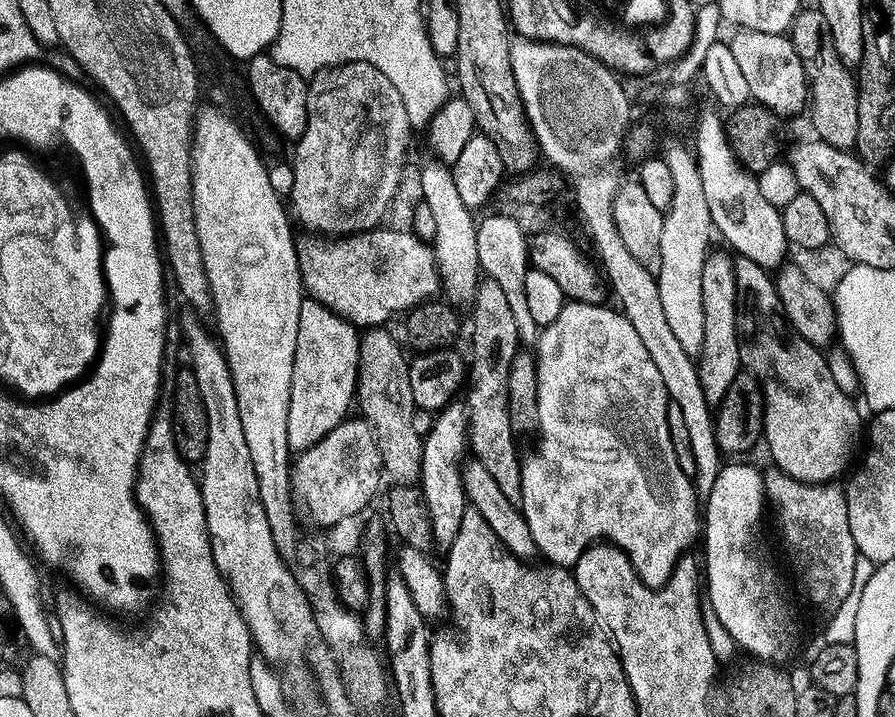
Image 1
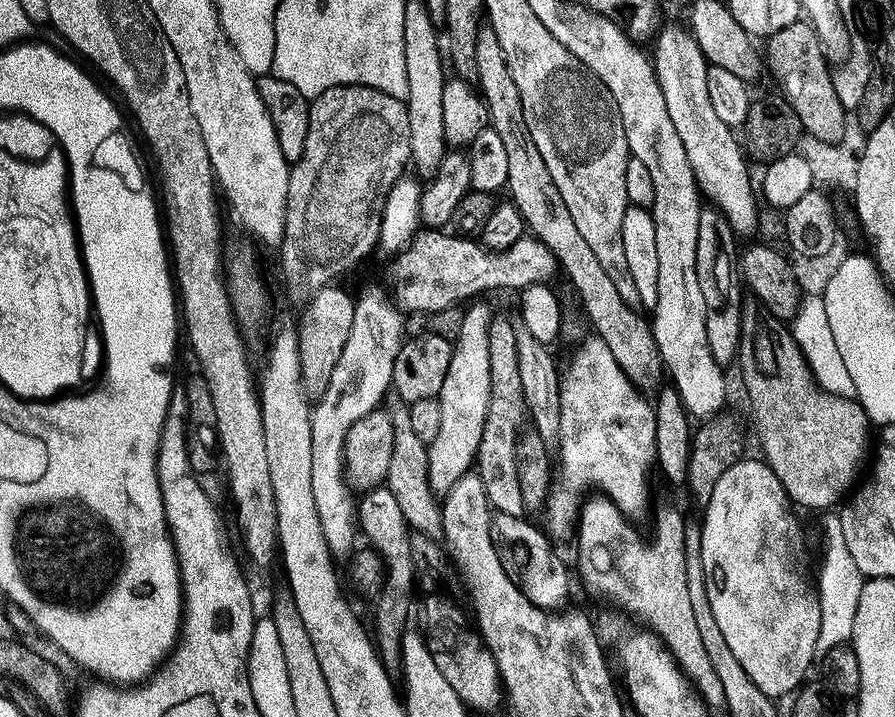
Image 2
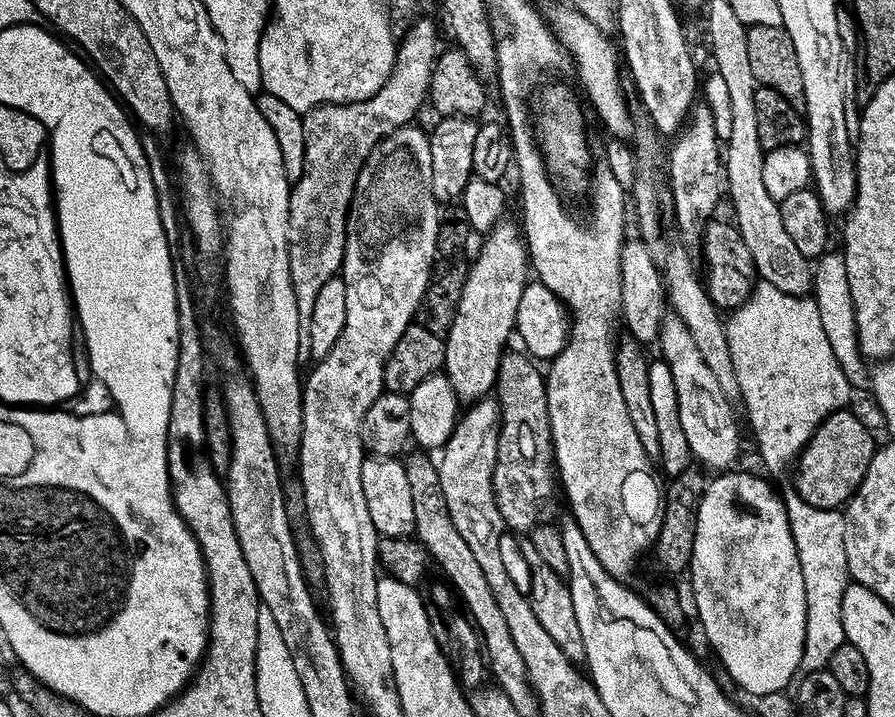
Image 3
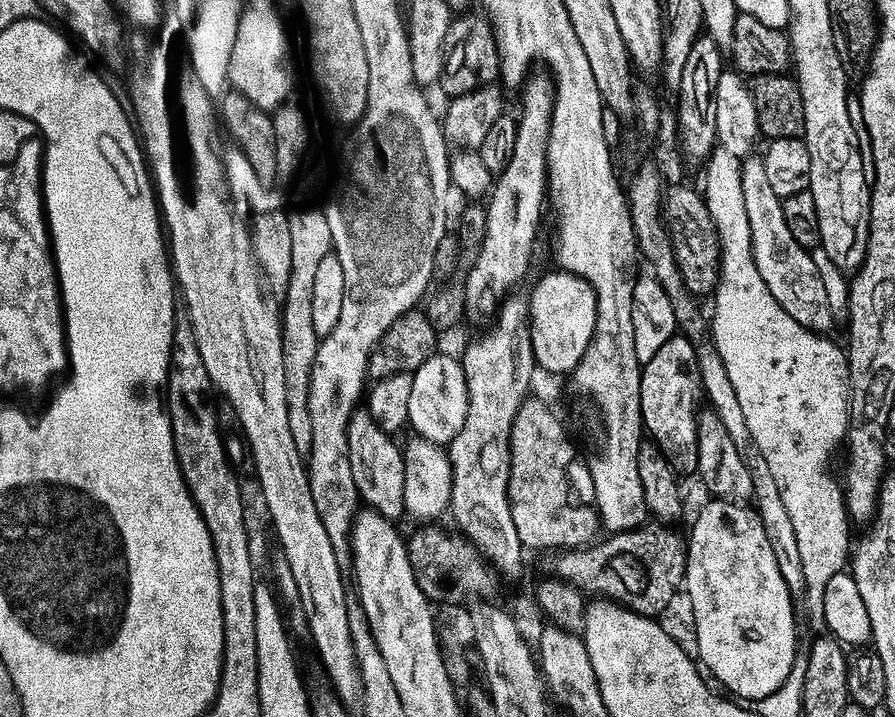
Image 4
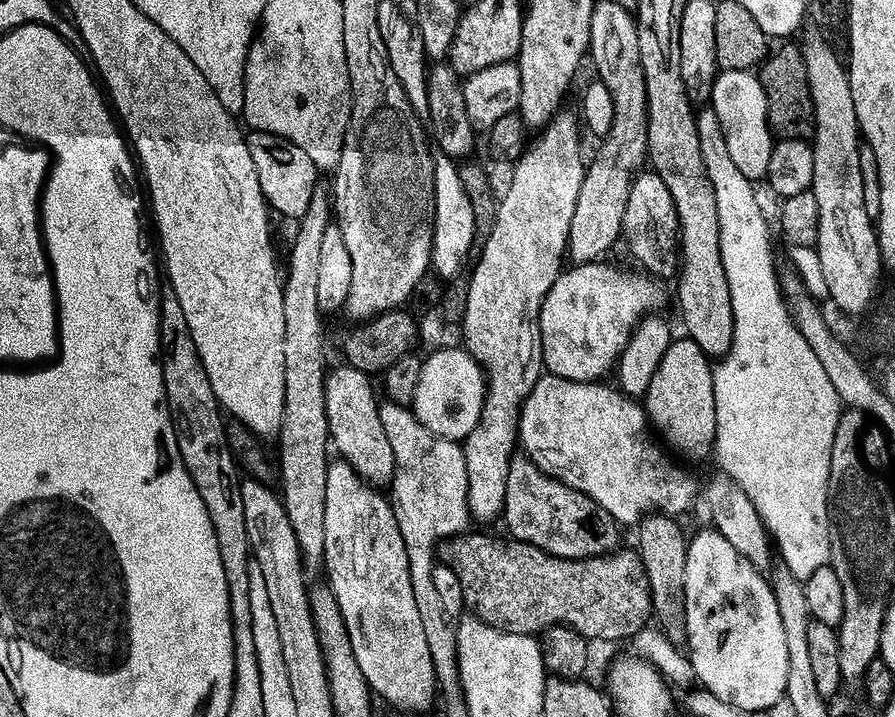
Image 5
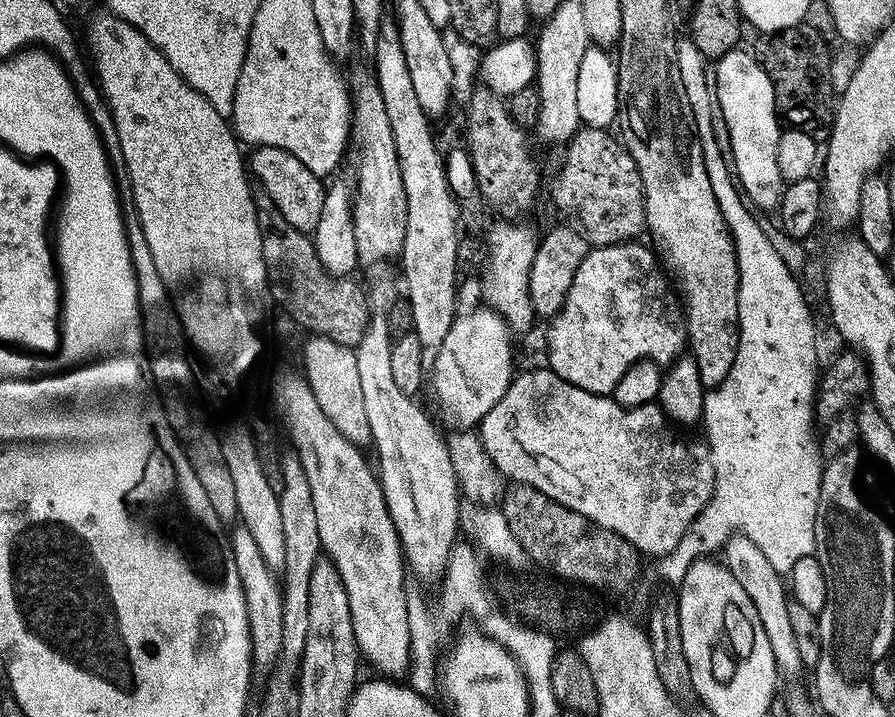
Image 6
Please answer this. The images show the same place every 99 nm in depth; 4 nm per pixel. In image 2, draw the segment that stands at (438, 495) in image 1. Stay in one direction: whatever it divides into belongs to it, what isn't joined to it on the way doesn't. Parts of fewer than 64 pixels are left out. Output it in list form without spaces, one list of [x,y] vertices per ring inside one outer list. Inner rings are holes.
[[[472,302],[463,309],[462,326],[452,341],[450,367],[438,397],[442,418],[438,434],[428,446],[428,481],[432,491],[443,494],[454,486],[458,478],[476,461],[476,451],[482,442],[482,430],[486,424],[486,410],[490,404],[490,344],[488,331],[494,312],[488,304]]]

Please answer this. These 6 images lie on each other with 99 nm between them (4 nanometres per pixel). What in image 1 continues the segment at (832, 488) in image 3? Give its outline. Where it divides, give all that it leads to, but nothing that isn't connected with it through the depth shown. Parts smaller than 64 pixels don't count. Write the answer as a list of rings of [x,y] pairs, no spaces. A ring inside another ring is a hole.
[[[745,256],[734,260],[734,282],[736,283],[736,329],[740,347],[740,367],[755,378],[764,395],[763,443],[768,443],[768,452],[777,469],[803,484],[827,484],[835,481],[852,460],[856,439],[861,439],[860,412],[856,400],[838,390],[838,382],[830,374],[828,357],[819,347],[812,345],[790,327],[781,311],[779,296],[769,269],[758,266],[758,262]]]

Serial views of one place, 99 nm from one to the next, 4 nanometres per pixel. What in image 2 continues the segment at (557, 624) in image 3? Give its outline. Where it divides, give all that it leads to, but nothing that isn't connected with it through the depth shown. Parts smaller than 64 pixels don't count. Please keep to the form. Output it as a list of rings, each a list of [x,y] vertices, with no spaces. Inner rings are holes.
[[[492,512],[490,522],[490,538],[494,542],[494,550],[502,562],[502,570],[522,590],[522,594],[534,606],[549,610],[560,610],[568,600],[568,568],[564,560],[556,556],[553,541],[543,531],[540,532],[532,524],[527,524],[524,516]]]

